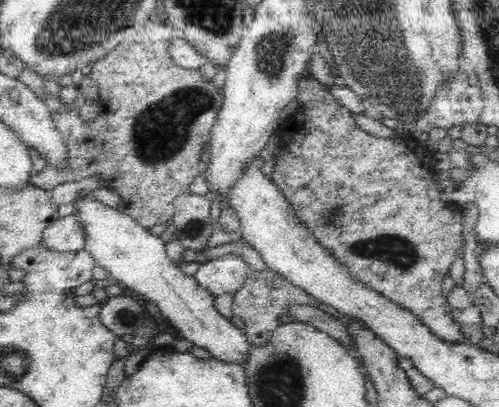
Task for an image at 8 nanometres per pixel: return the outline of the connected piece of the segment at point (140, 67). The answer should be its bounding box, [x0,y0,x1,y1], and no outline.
[32,23,223,229]

